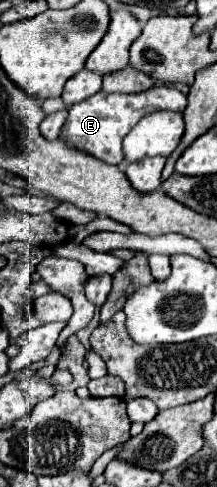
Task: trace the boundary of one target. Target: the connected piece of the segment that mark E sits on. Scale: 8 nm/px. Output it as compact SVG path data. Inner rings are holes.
M151 86L149 90L135 92L135 94L97 92L91 98L69 108L69 118L61 130L61 140L87 154L93 154L95 158L107 164L121 164L123 138L145 114L155 110L185 110L185 106L187 106L187 96L173 86Z

